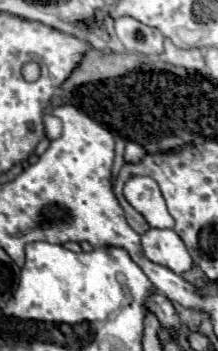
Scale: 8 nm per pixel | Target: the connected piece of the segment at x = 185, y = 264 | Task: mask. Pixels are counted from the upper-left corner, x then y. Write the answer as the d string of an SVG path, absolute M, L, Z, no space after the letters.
M150 228L146 234L142 234L142 248L146 258L170 268L176 274L182 274L192 268L190 252L174 230Z

